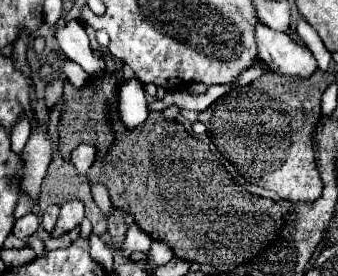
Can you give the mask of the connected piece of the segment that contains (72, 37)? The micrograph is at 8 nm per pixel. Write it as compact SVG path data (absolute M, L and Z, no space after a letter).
M70 21L64 27L56 27L56 39L64 51L64 55L78 63L90 77L100 77L106 71L106 63L90 49L88 35L78 21Z

